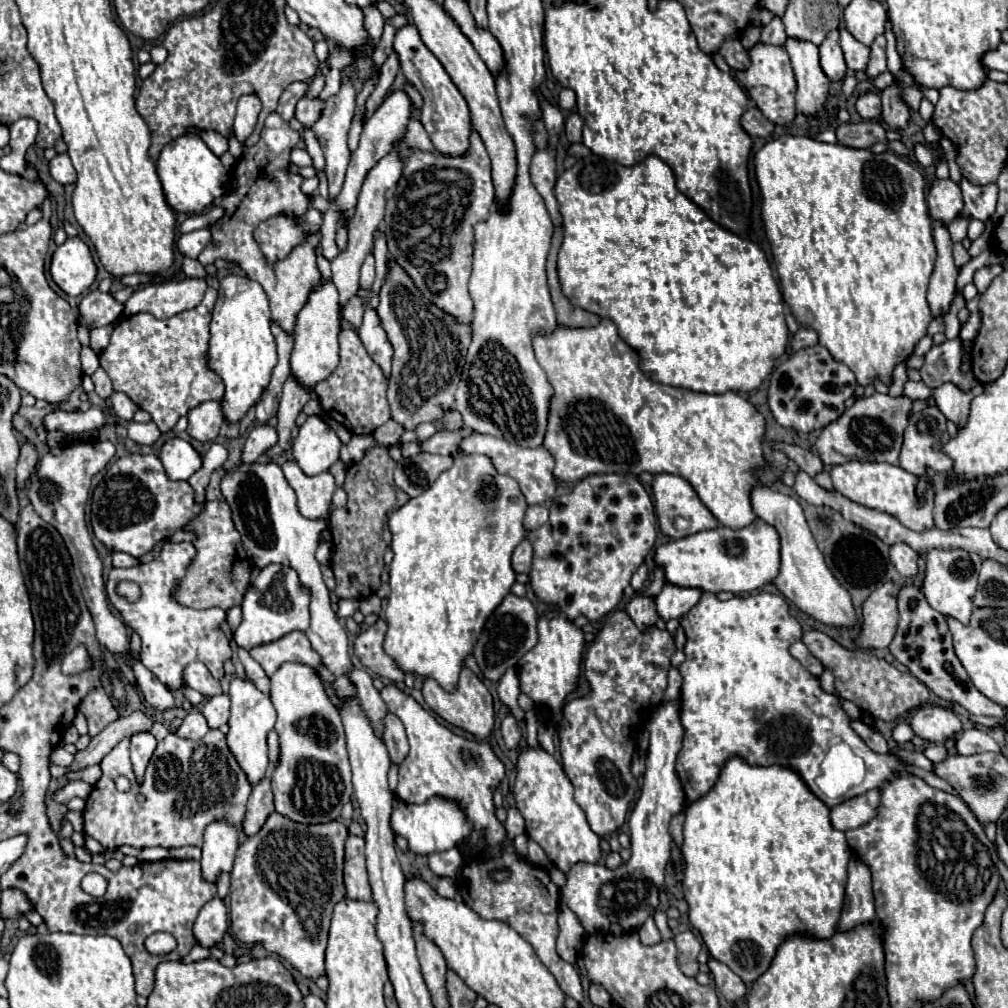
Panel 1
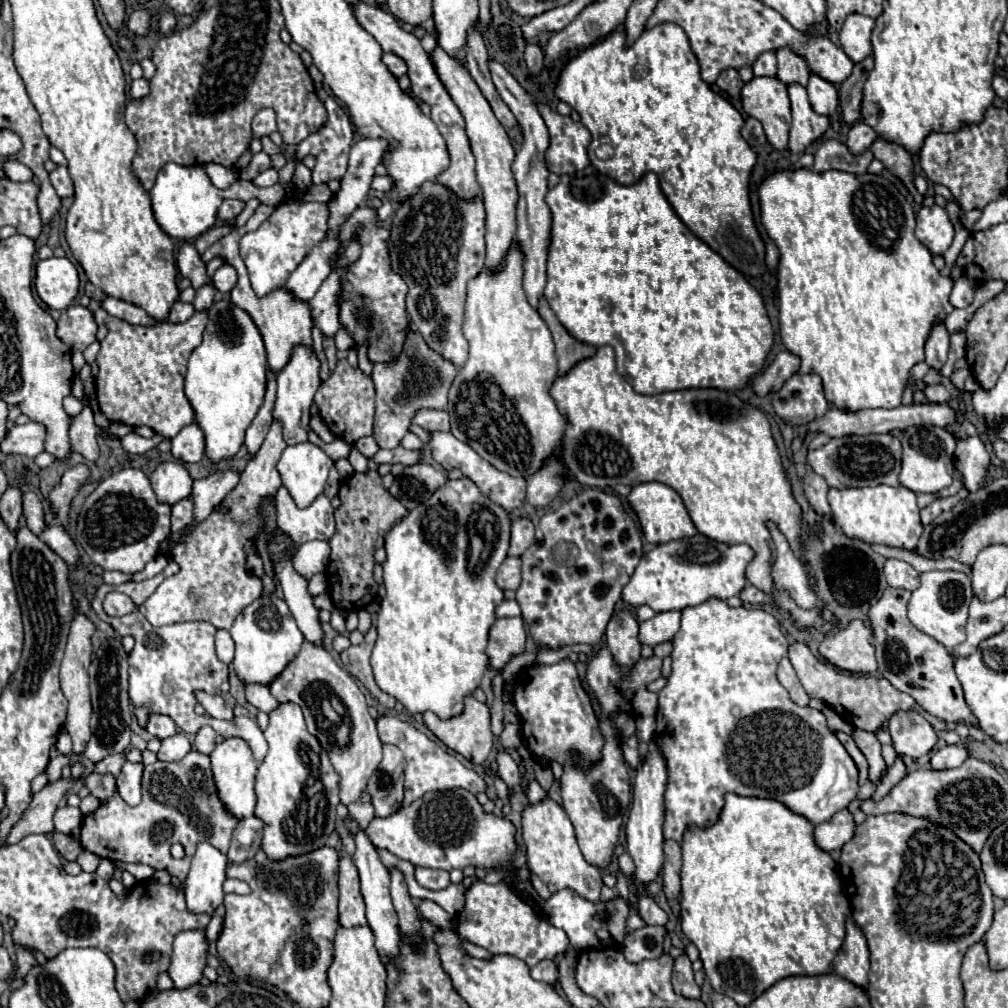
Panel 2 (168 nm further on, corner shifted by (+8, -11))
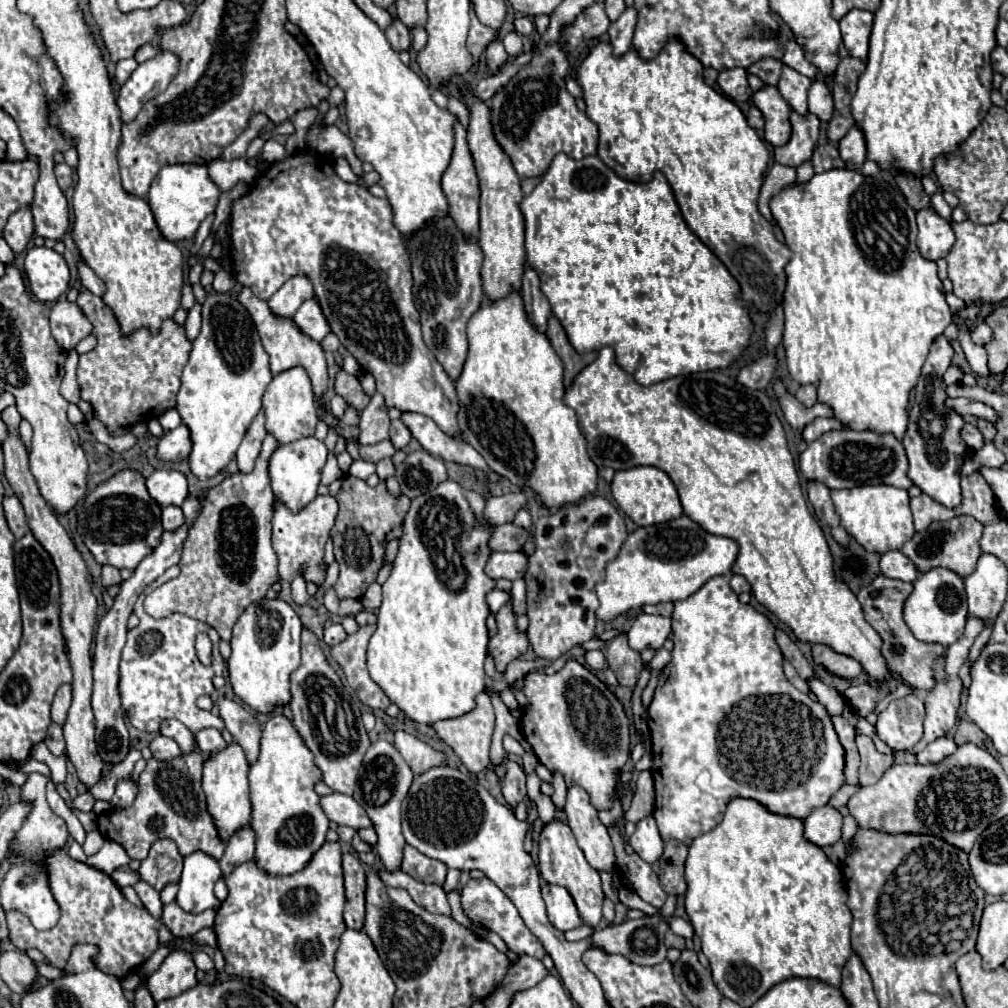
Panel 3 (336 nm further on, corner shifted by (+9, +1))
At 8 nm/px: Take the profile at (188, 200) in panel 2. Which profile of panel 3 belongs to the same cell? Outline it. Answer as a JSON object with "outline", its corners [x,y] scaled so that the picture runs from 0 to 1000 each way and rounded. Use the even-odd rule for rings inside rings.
{"outline":[[[168,163],[168,165],[162,165],[154,175],[154,179],[150,181],[146,200],[154,212],[160,232],[166,238],[176,240],[176,238],[186,238],[193,234],[197,222],[207,212],[213,210],[217,192],[219,188],[207,177],[203,163]]]}

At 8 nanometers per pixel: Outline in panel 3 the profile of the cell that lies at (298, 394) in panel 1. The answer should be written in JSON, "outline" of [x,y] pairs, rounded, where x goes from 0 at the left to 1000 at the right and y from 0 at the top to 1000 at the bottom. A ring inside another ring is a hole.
{"outline":[[[265,431],[249,468],[233,468],[205,488],[199,512],[182,540],[180,569],[144,591],[148,611],[164,613],[180,607],[209,619],[221,635],[229,635],[229,623],[241,603],[265,589],[265,583],[277,573],[269,542],[271,486],[267,474],[267,454],[275,442],[273,433]]]}

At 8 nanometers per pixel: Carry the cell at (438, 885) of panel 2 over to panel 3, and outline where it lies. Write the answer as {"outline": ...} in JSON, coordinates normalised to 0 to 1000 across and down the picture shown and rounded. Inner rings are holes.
{"outline":[[[402,839],[398,863],[416,875],[428,875],[428,877],[436,877],[436,879],[441,877],[443,859],[436,853],[430,853],[430,851],[418,847],[410,839]]]}

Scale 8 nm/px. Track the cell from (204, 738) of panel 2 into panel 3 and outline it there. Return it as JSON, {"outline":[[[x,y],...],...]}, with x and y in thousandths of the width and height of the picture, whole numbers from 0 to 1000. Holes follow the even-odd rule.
{"outline":[[[201,722],[193,728],[193,734],[195,734],[195,740],[197,744],[203,748],[203,750],[209,750],[217,744],[221,744],[225,740],[225,736],[221,734],[219,726],[215,722]]]}

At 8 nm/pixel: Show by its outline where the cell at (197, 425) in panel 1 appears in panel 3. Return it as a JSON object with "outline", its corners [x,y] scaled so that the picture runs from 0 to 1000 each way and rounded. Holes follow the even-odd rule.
{"outline":[[[184,421],[176,423],[174,427],[168,427],[162,431],[162,435],[156,440],[156,452],[162,456],[184,456],[189,450],[189,429]]]}

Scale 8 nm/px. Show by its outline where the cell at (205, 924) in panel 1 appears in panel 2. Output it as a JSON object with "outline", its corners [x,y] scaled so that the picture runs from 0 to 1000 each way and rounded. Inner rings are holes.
{"outline":[[[187,923],[175,929],[167,960],[173,980],[188,980],[198,974],[204,958],[204,942],[206,935],[202,931],[202,923]]]}

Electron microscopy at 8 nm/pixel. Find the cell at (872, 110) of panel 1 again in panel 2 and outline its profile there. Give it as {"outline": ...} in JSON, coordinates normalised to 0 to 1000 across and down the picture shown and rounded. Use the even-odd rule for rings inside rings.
{"outline":[[[851,121],[851,123],[847,123],[847,125],[843,127],[839,145],[841,145],[841,149],[843,149],[847,155],[853,155],[857,149],[861,149],[861,147],[865,145],[867,139],[869,139],[869,131],[867,131],[861,123]]]}

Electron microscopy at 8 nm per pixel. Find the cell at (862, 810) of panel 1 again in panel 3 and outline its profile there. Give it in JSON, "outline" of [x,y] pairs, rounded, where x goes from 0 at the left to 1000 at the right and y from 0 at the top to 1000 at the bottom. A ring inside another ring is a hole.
{"outline":[[[818,798],[816,802],[809,802],[805,810],[799,813],[799,831],[814,841],[828,837],[834,831],[834,819],[836,819],[836,810],[832,808],[830,802]]]}

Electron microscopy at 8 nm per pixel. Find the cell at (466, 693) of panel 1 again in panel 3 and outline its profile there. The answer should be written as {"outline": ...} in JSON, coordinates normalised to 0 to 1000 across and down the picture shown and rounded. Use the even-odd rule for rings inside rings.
{"outline":[[[477,687],[471,692],[473,700],[453,712],[443,712],[443,714],[434,714],[430,718],[430,724],[434,726],[434,730],[438,734],[441,734],[451,748],[459,754],[459,758],[467,764],[467,766],[477,766],[485,760],[485,740],[487,740],[487,730],[489,730],[489,722],[491,722],[491,708],[489,708],[489,700],[487,700],[487,692]]]}

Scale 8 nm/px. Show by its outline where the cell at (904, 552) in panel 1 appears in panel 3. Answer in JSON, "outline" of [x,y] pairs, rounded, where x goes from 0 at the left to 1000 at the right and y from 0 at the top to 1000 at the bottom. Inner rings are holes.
{"outline":[[[882,546],[874,552],[874,567],[882,573],[890,573],[896,577],[906,577],[912,571],[910,562],[892,546]]]}

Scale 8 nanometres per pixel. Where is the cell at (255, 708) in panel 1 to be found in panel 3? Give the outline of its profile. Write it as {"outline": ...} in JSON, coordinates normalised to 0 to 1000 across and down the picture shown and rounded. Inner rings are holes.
{"outline":[[[227,736],[223,744],[209,748],[201,760],[201,784],[205,788],[205,802],[209,810],[213,810],[213,817],[217,817],[221,833],[225,833],[233,823],[245,819],[249,813],[245,766],[247,766],[247,756],[241,742],[235,736]]]}

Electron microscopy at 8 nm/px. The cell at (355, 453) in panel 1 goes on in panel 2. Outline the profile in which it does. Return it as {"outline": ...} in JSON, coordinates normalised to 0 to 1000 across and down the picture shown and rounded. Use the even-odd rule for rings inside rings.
{"outline":[[[349,444],[349,448],[347,448],[347,460],[351,462],[351,466],[353,468],[365,468],[365,464],[367,464],[367,458],[365,458],[365,454],[363,452],[359,452],[353,444]]]}

